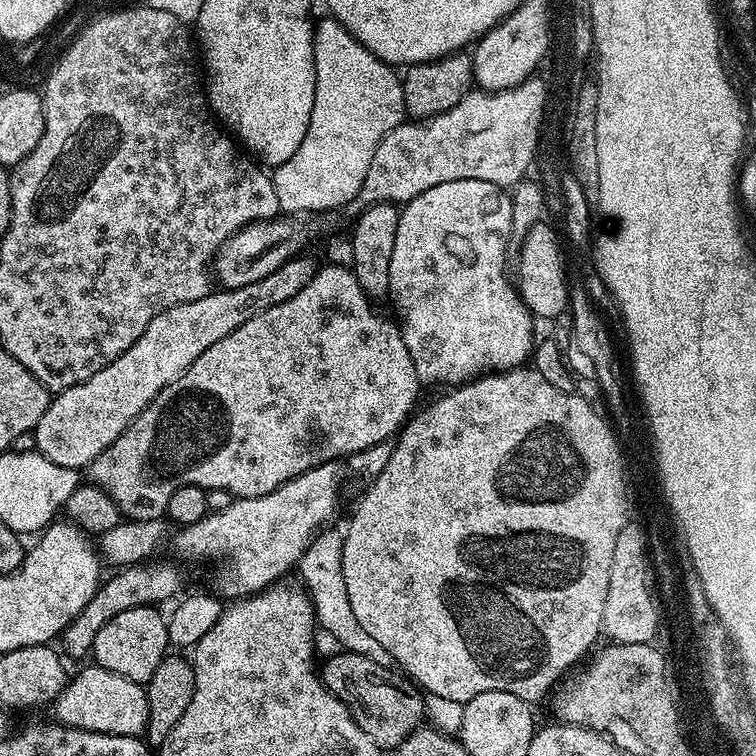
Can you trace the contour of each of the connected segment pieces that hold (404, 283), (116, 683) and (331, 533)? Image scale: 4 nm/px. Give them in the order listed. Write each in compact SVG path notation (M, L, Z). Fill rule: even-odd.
M459 180L458 182L442 182L442 186L434 186L418 198L409 200L400 208L398 218L398 234L394 238L394 255L390 257L390 286L388 296L396 307L399 317L400 333L406 342L406 350L410 350L410 362L414 362L417 380L428 384L448 384L444 386L459 386L465 382L471 382L485 374L493 372L507 372L510 368L521 367L531 357L534 351L534 317L528 311L520 298L520 293L508 281L504 273L504 263L508 260L508 240L512 235L512 197L505 189L490 182L478 182L477 180Z
M95 662L89 665L89 668L82 669L73 680L71 677L65 683L60 695L54 701L56 716L64 723L61 725L68 730L81 728L87 732L101 732L111 736L143 737L148 727L148 693L145 685L136 684L130 678L122 678L122 674L114 674Z
M330 526L317 536L306 548L305 554L297 564L297 573L303 581L303 587L312 599L313 608L316 612L317 625L324 629L340 644L343 651L362 654L370 658L372 662L377 662L378 666L387 668L395 667L395 660L392 654L385 649L370 634L366 634L358 622L358 618L351 609L349 594L346 589L346 580L342 573L342 546L344 545L344 535L336 527Z

